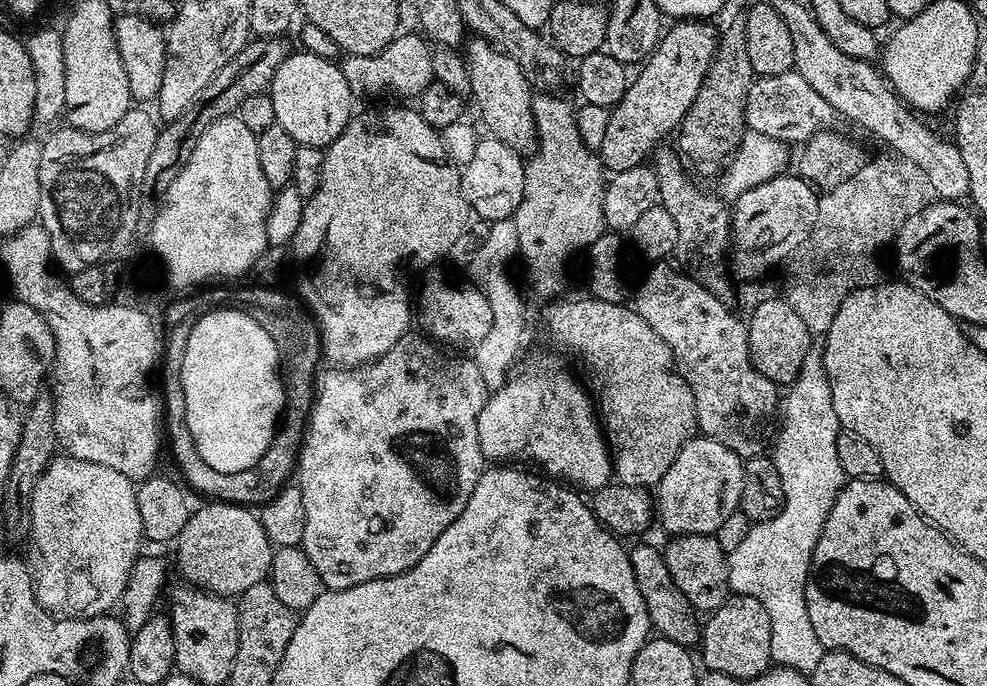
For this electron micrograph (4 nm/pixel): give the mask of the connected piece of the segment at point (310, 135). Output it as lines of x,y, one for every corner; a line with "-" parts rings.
303,50
293,51
282,66
278,66
270,85
270,95
276,123
296,140
297,145
327,149
354,115
354,97
343,77
341,65

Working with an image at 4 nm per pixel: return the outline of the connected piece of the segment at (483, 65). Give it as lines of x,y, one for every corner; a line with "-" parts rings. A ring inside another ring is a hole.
472,38
467,41
466,61
469,74
469,93
476,99
476,108
484,119
487,130
493,137
500,139
519,154
537,143
535,116
532,113
534,89
529,84
522,66
514,58
506,58
488,40
-
472,40
472,41
471,41

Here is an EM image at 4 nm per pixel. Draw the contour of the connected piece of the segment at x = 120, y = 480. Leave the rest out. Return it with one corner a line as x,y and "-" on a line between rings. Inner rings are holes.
67,454
49,461
36,480
31,495
32,528
30,568
34,573
36,601
57,618
102,616
121,603
127,578
136,557
141,555
144,531
138,514
137,485
126,474
98,462
86,462

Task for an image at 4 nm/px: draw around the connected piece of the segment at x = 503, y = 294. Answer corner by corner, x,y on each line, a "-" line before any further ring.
504,218
493,221
486,236
481,240
469,264
468,272
471,285
484,294
491,309
492,323
487,335
472,350
472,359
482,374
483,382
490,390
495,390
504,384
511,368
517,361
517,354
522,344
526,328
526,306
518,296
515,286
507,272
512,260
519,257
520,239
514,220

